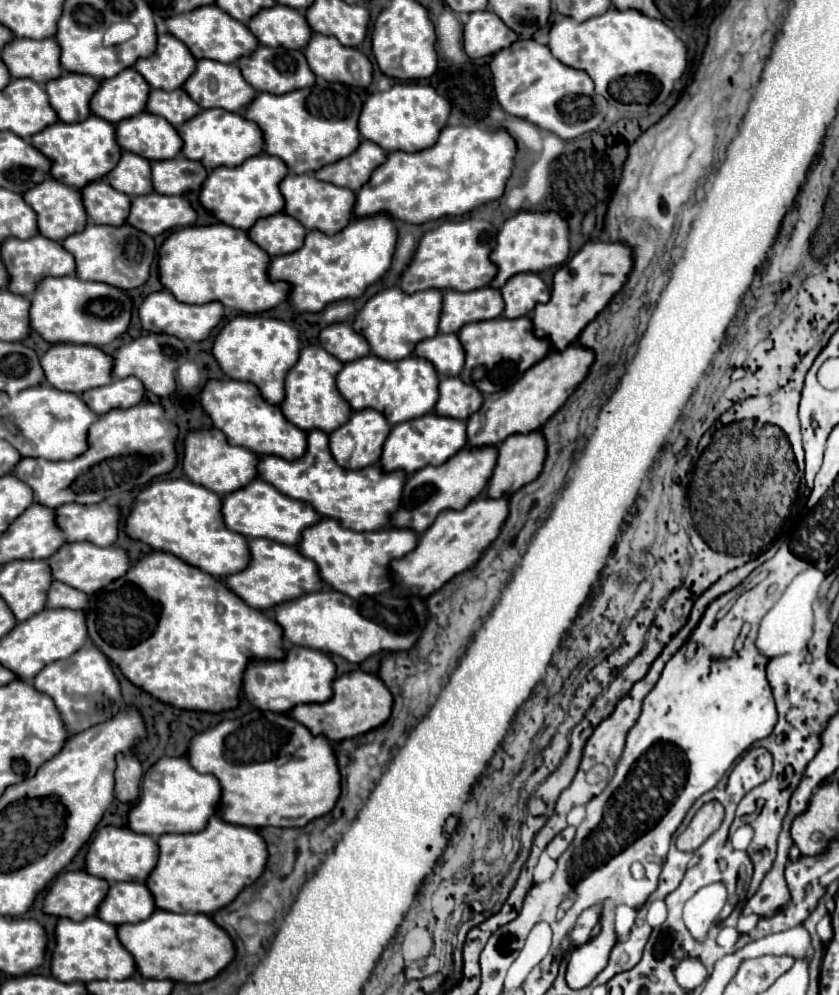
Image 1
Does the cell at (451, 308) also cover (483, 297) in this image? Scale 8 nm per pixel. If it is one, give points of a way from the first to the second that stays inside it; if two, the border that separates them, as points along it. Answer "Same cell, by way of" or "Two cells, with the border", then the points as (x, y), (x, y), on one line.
Same cell, by way of (456, 303)

